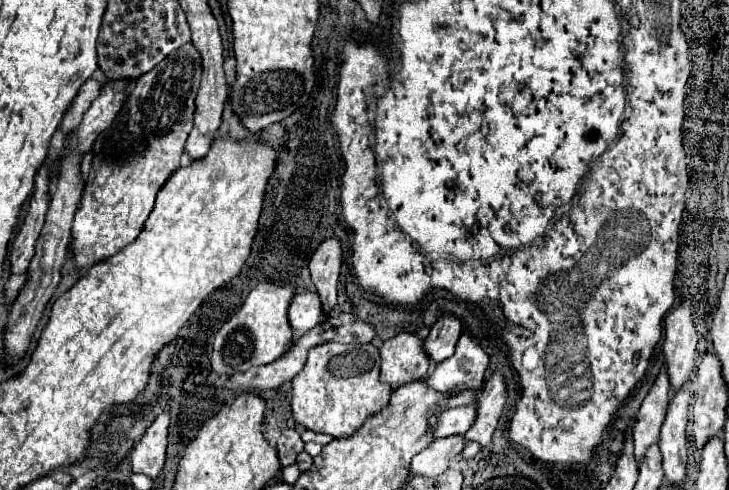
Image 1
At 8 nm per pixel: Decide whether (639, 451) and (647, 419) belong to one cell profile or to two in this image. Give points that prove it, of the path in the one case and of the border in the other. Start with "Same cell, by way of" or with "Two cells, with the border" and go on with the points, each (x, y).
Same cell, by way of (647, 435)

